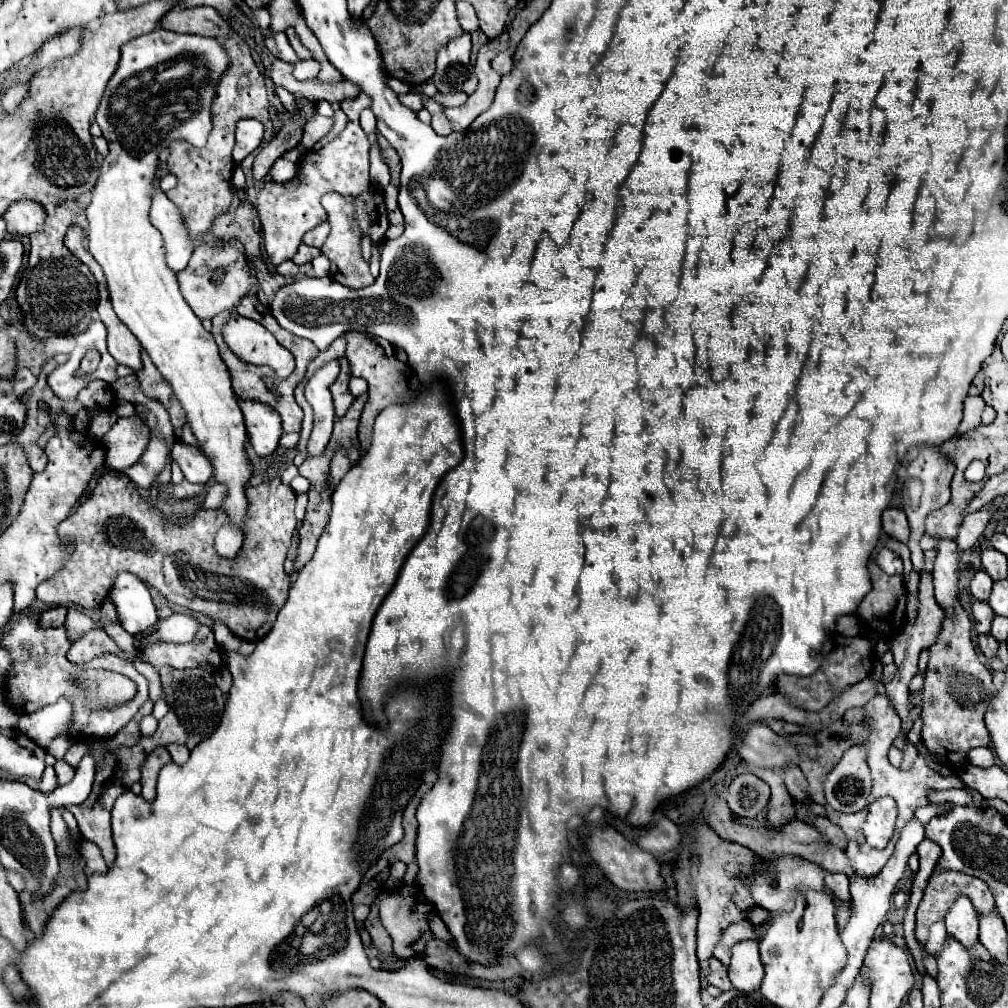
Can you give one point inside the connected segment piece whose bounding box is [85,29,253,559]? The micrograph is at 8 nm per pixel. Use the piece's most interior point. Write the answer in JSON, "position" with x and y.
{"position":[133,115]}

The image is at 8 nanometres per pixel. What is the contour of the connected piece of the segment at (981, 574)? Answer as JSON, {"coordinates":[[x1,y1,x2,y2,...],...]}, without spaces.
{"coordinates":[[979,569,979,571,975,573,975,577,971,579,969,589,971,589,971,595,973,595,975,599,987,601,989,593,991,593,991,585,993,585,993,579,991,579,983,569]]}

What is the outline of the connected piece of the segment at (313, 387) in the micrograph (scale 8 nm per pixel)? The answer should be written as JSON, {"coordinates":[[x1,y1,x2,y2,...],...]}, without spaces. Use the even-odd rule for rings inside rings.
{"coordinates":[[333,359,327,365,323,365,305,385,305,399,313,407,315,423,313,423,313,433,309,437,307,449,303,453,297,453,293,459,297,467,305,459,321,455,329,443,329,437,333,433,333,421,335,421,335,405,333,405,329,387,337,381,339,371,341,371,341,365,337,359]]}

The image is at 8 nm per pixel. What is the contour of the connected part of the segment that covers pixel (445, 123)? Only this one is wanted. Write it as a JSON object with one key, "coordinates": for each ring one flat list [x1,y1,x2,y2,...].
{"coordinates":[[423,99,423,105,431,113,431,127,439,135,451,135,453,133,453,127,451,127,449,119,443,115,443,107,439,103,435,103,433,99]]}

